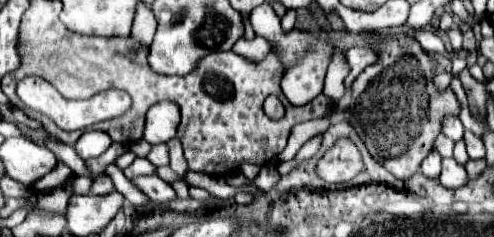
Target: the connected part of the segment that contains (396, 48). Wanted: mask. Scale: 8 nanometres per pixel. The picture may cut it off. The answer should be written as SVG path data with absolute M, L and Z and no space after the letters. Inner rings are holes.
M402 34L396 40L380 40L374 50L378 54L378 62L364 68L362 74L350 86L352 118L348 122L356 130L356 134L362 138L370 156L378 164L382 164L398 180L408 180L412 174L416 174L420 170L420 164L426 158L426 154L430 154L432 144L434 144L436 136L440 134L444 118L448 114L452 114L452 116L460 114L460 100L452 92L452 88L446 88L444 92L436 90L434 70L436 70L438 62L428 56L428 52L418 44L418 40Z

